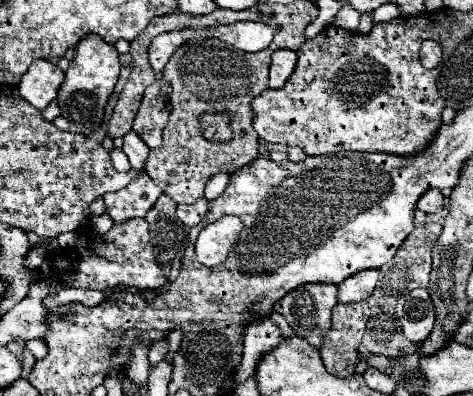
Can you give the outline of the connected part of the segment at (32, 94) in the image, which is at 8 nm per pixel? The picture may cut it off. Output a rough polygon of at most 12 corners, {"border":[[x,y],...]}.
{"border":[[35,60],[17,88],[43,110],[57,98],[65,74],[59,66]]}

